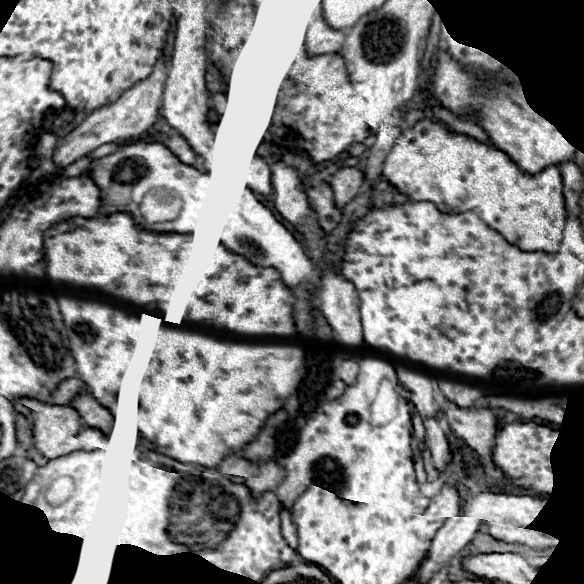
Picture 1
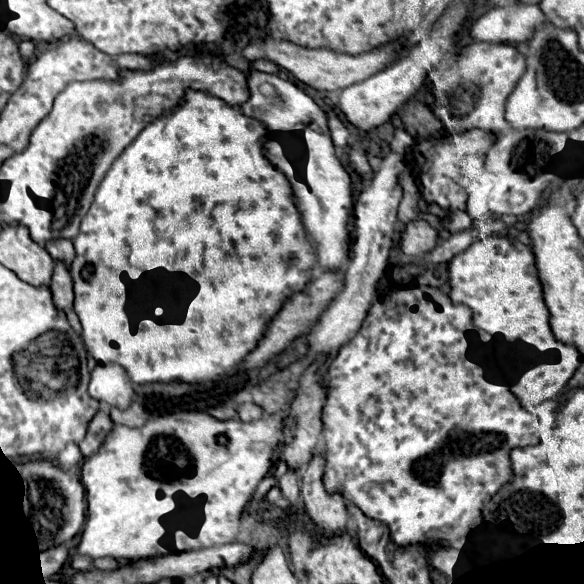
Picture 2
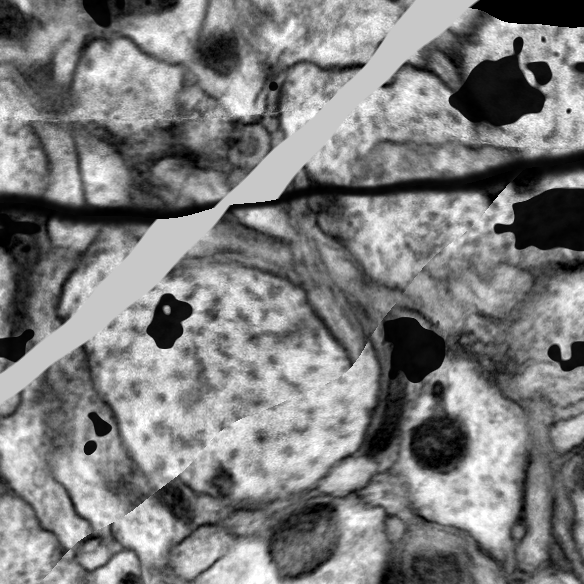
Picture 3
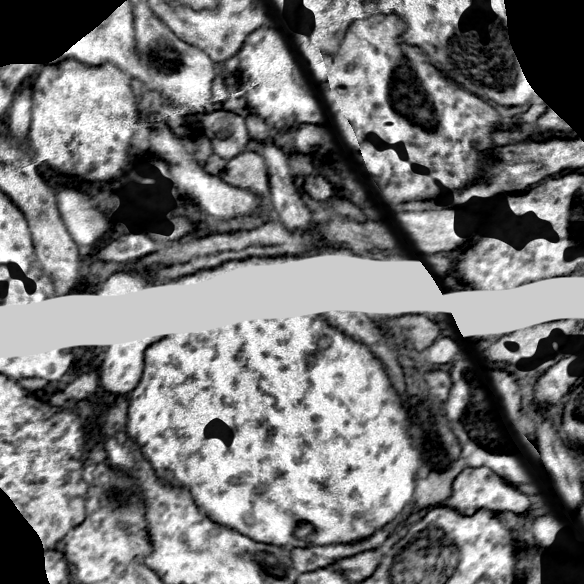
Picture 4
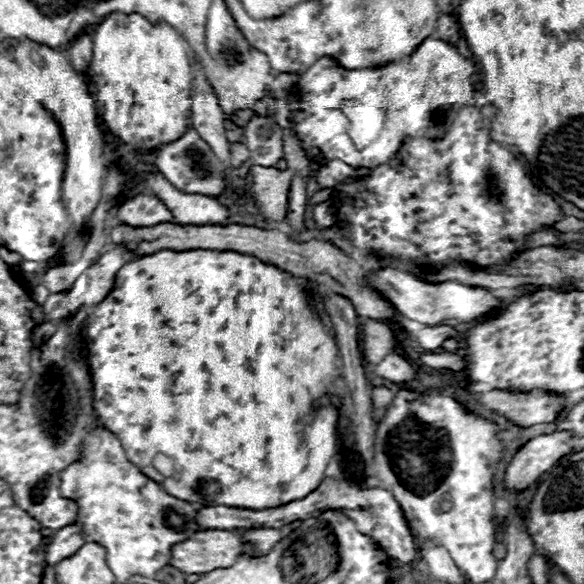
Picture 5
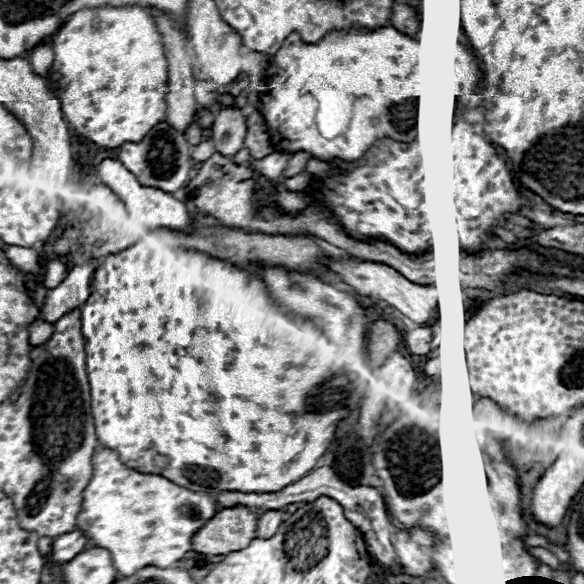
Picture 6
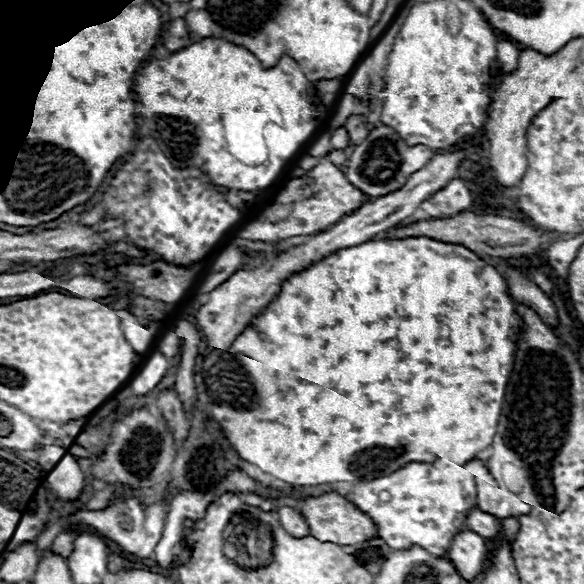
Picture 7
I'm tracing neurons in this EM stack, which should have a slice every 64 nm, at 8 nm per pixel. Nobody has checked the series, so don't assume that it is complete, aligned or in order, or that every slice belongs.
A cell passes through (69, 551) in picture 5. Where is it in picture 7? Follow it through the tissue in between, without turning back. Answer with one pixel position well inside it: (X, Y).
(483, 524)

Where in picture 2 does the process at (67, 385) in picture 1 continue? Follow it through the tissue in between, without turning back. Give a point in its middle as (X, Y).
(63, 250)

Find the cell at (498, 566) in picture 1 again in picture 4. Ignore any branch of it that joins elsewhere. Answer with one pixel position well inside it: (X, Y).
(555, 383)

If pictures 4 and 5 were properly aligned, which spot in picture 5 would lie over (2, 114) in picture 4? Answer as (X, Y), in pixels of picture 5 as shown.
(68, 38)

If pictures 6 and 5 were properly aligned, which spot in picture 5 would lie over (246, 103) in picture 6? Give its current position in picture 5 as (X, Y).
(274, 120)

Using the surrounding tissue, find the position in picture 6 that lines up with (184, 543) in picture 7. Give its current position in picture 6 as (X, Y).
(363, 544)

